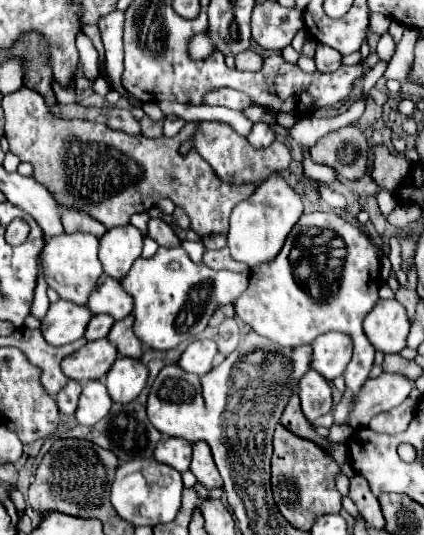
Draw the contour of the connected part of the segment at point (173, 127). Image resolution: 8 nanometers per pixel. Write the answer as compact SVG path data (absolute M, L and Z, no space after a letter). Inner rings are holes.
M166 117L166 123L164 123L164 135L166 137L172 137L176 135L182 127L184 127L186 121L182 121L180 117Z

